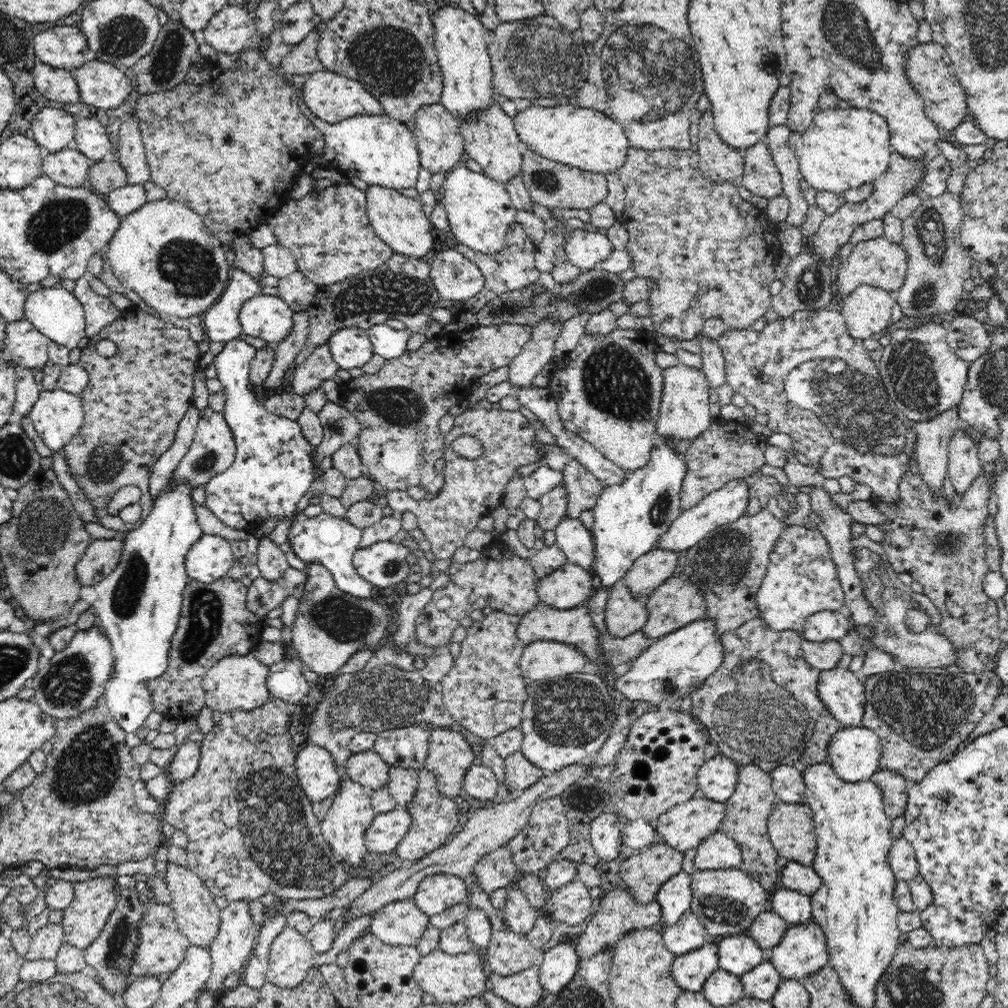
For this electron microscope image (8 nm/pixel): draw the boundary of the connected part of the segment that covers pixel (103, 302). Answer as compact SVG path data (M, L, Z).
M80 277L75 280L76 286L72 295L81 302L85 312L85 336L89 339L96 336L105 326L116 320L120 310L109 297L96 294L90 287L88 279Z

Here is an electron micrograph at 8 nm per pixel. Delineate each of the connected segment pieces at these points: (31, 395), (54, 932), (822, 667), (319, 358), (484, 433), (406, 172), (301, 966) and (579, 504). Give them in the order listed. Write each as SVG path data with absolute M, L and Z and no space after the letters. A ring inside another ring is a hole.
M15 365L14 375L16 376L16 402L14 402L14 412L8 422L18 424L23 416L29 414L38 400L40 388L38 382L35 381L33 369Z
M50 923L31 937L30 950L26 958L30 960L55 960L58 950L64 942L65 927L62 924Z
M803 640L802 651L804 651L806 662L821 672L837 668L845 654L841 642L838 640L826 640L824 642Z
M318 346L316 350L302 364L293 369L291 385L294 394L306 396L314 390L318 390L332 376L340 370L336 366L329 346Z
M468 408L455 416L452 430L444 434L445 447L443 458L444 486L442 492L432 501L421 499L416 501L408 496L406 491L387 491L388 506L395 512L412 512L417 516L419 527L424 531L426 540L430 541L431 550L439 560L451 558L457 548L464 545L464 540L470 532L476 530L478 522L484 517L490 517L494 508L501 506L504 485L512 476L526 464L538 460L538 450L542 446L538 439L536 428L532 425L533 417L524 410ZM462 434L470 434L480 440L484 452L480 458L468 460L458 456L451 450L452 442Z
M307 108L303 109L324 136L322 154L309 163L310 167L334 169L348 178L348 182L357 177L370 187L396 191L415 187L422 174L418 144L413 131L402 121L386 114L357 114L330 124L315 117Z
M287 927L272 942L266 980L280 988L296 988L315 966L316 952L310 939Z
M574 458L566 463L562 473L567 490L566 514L578 517L582 510L593 509L604 484Z

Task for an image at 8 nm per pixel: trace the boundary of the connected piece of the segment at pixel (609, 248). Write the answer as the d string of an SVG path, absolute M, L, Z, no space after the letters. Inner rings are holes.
M580 226L564 244L568 257L582 271L589 271L599 267L612 254L614 245L605 234L587 232Z

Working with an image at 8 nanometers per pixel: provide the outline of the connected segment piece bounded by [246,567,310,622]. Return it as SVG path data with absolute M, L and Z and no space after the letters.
M289 567L282 578L278 578L278 582L268 582L260 576L248 588L246 605L265 622L265 616L270 610L280 607L285 598L292 596L298 586L306 586L308 580L310 575L306 568L300 570Z

